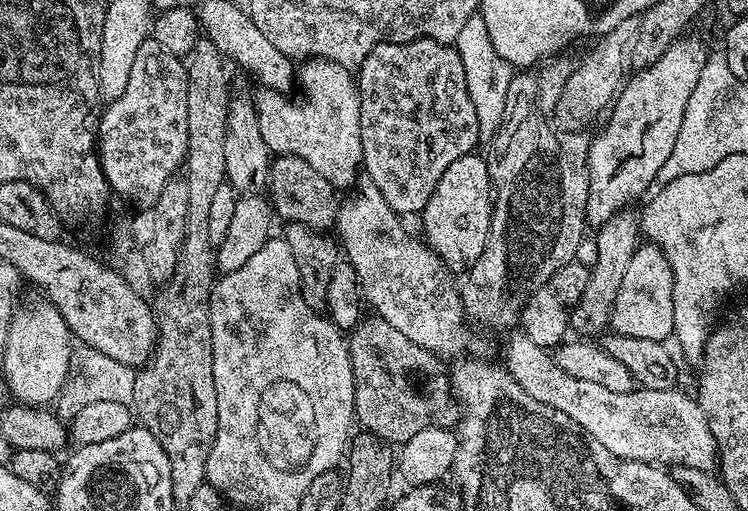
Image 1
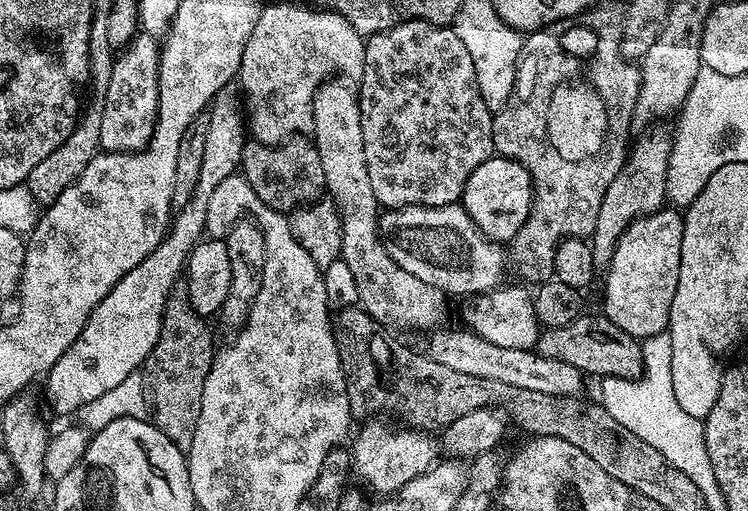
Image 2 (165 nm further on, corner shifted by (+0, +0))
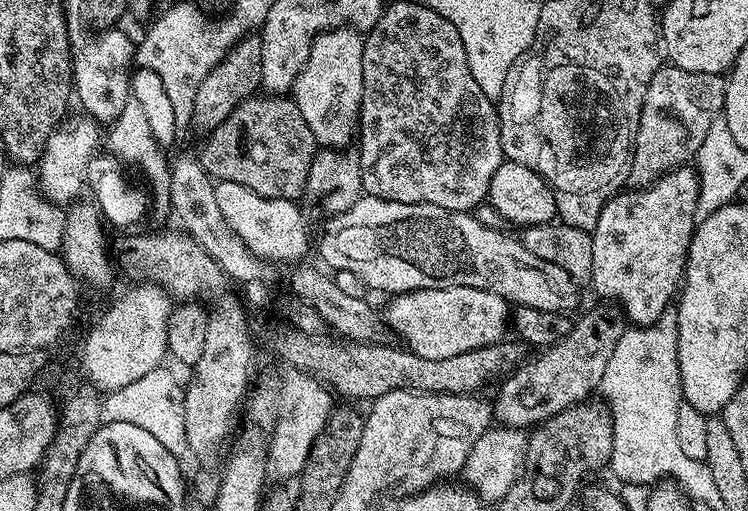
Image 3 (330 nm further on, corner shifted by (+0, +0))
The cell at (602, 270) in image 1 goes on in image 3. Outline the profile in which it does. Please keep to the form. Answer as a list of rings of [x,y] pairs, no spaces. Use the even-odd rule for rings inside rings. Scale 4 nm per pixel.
[[[662,66],[656,71],[654,78],[650,78],[650,86],[646,86],[646,98],[642,102],[632,165],[626,181],[629,189],[649,188],[655,180],[662,178],[667,172],[673,172],[675,168],[687,165],[695,157],[712,123],[721,119],[724,111],[725,81],[723,75],[691,72],[675,66]]]

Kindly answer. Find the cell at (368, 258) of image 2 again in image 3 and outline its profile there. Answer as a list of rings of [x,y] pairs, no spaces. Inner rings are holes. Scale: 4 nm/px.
[[[332,28],[314,38],[310,58],[296,76],[290,96],[298,110],[302,110],[302,118],[306,118],[306,126],[310,126],[320,148],[347,149],[357,135],[362,102],[363,49],[364,36],[355,28]]]

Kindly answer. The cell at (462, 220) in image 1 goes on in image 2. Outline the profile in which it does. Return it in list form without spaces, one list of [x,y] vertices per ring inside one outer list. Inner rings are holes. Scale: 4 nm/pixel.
[[[494,154],[470,178],[464,187],[462,207],[466,214],[482,230],[488,240],[494,240],[504,246],[513,240],[522,230],[526,218],[532,209],[532,179],[528,171],[518,162],[507,160],[505,156]]]

